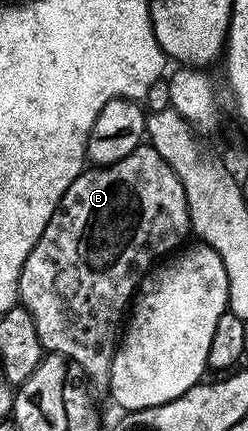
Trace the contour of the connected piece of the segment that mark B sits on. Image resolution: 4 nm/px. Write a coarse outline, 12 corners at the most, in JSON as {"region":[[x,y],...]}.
{"region":[[151,145],[69,184],[21,268],[44,351],[92,387],[191,233]]}

